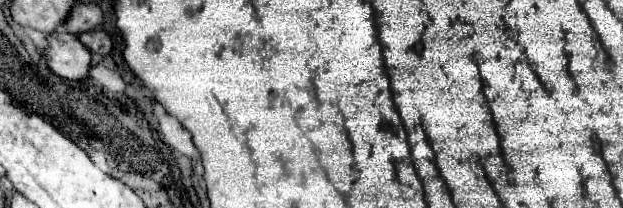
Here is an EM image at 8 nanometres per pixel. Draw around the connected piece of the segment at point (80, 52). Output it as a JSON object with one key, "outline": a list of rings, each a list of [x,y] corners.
{"outline":[[[63,29],[49,35],[47,41],[49,51],[45,53],[45,61],[53,73],[73,81],[83,81],[89,77],[93,53],[79,41],[77,35]]]}

